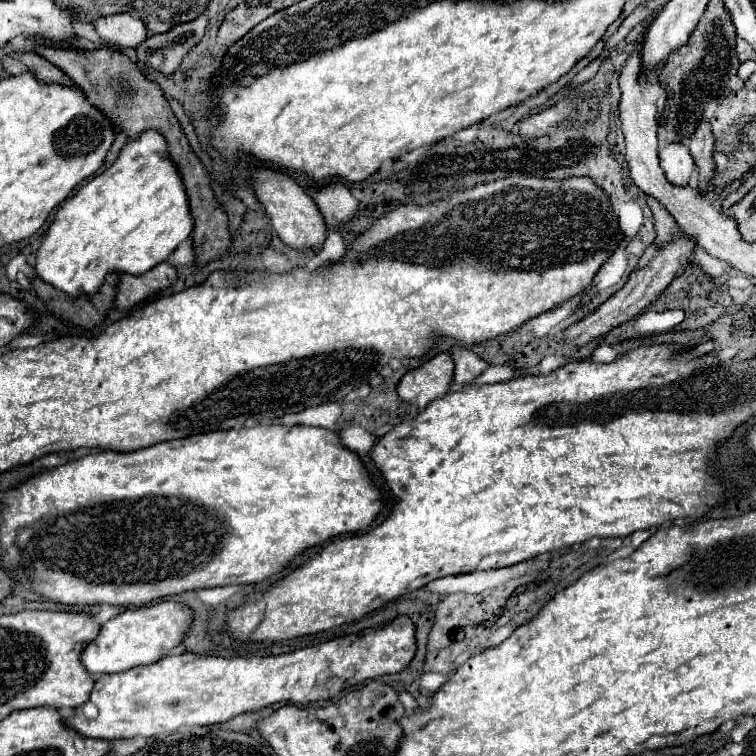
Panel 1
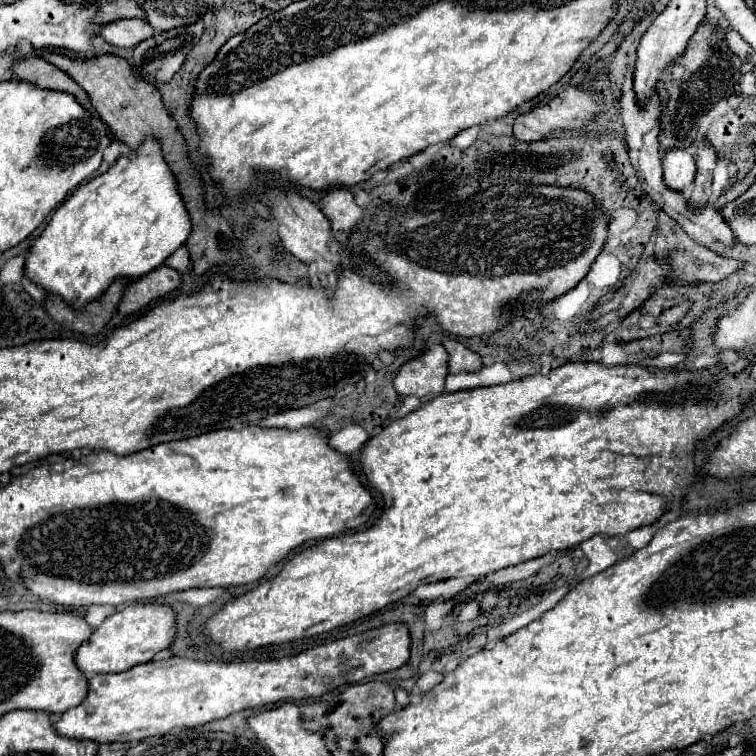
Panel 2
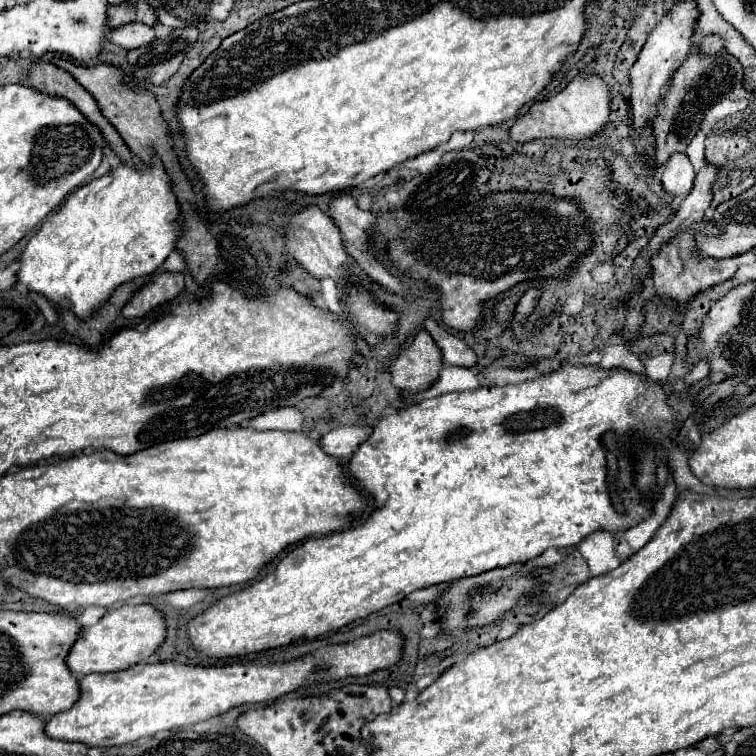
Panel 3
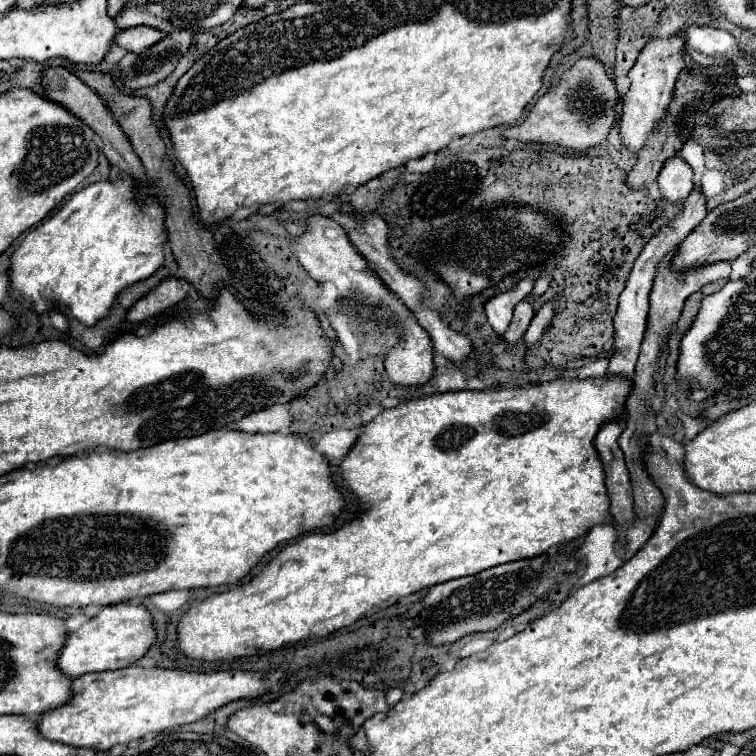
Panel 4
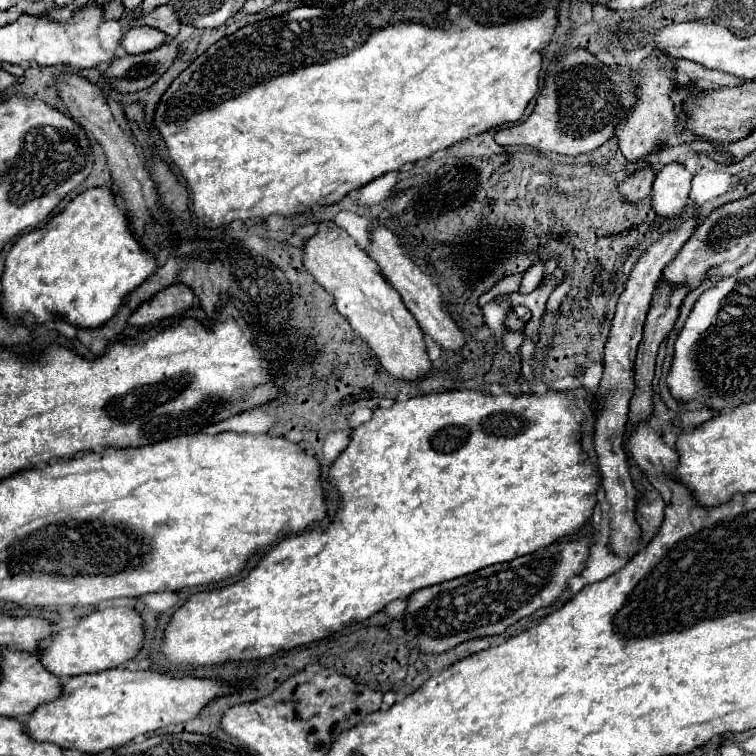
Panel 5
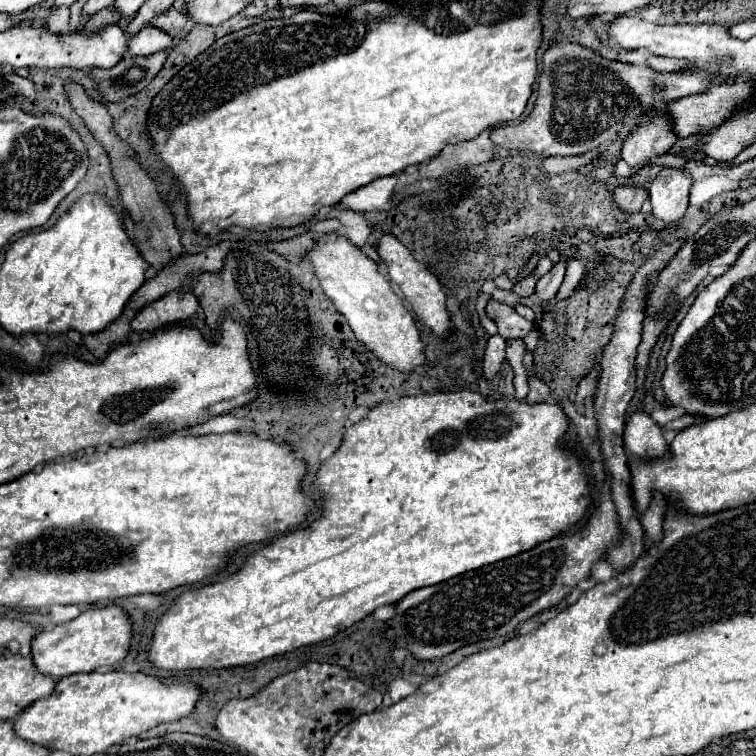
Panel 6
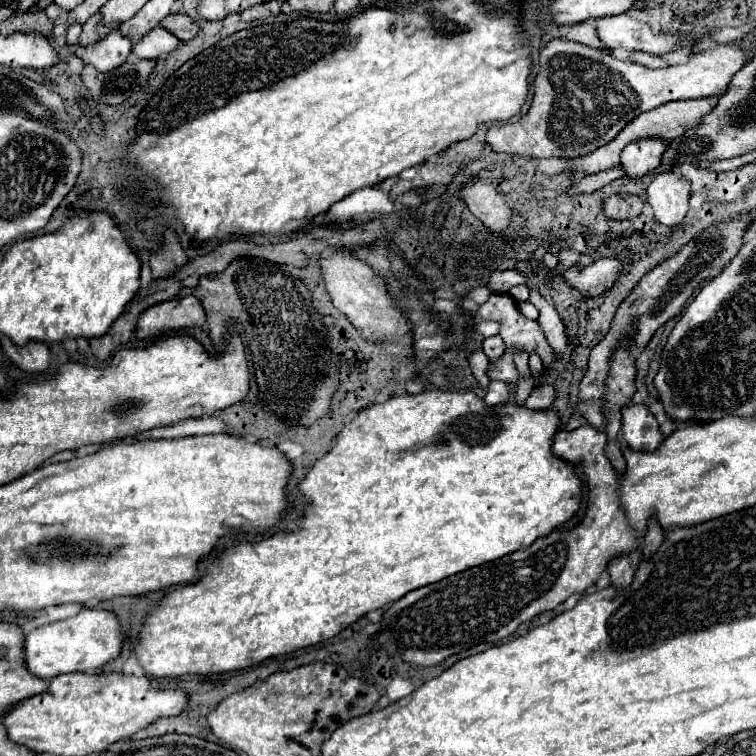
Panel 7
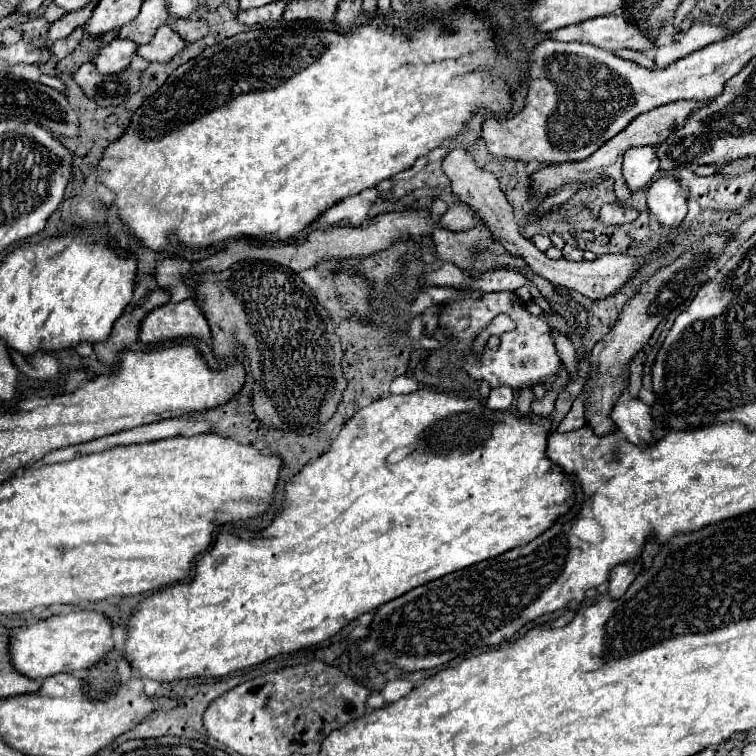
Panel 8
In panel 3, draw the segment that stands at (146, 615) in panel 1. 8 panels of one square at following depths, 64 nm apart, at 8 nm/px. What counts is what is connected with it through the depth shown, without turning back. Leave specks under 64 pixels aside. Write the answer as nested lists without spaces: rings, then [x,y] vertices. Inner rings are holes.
[[[122,604],[110,608],[100,622],[80,630],[74,646],[66,656],[66,666],[76,676],[86,676],[92,672],[118,672],[126,670],[156,652],[164,642],[166,626],[162,614],[150,604]]]

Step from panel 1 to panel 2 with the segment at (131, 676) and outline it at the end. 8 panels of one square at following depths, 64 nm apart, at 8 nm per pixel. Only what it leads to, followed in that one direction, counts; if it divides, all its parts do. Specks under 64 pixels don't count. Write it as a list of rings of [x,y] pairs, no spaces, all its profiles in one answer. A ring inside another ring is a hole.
[[[388,624],[378,630],[368,630],[360,636],[342,638],[336,642],[328,642],[316,646],[312,650],[300,652],[296,656],[286,656],[280,660],[252,660],[252,662],[198,662],[190,658],[166,658],[158,662],[138,664],[126,672],[118,674],[96,674],[88,680],[88,694],[82,704],[66,710],[54,724],[54,730],[66,738],[78,740],[94,740],[98,744],[112,742],[138,742],[150,736],[160,736],[170,732],[172,728],[194,728],[212,720],[226,718],[244,708],[256,708],[274,704],[280,700],[302,700],[322,696],[336,686],[348,682],[360,682],[362,678],[396,670],[410,656],[410,636],[406,624]]]

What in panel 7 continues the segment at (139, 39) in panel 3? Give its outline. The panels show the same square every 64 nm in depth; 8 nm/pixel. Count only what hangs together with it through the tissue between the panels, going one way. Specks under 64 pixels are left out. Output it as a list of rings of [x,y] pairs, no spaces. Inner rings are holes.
[[[156,26],[150,34],[146,34],[140,42],[134,44],[132,54],[136,58],[144,58],[144,60],[160,60],[164,56],[168,56],[172,50],[176,50],[182,42],[166,28]]]

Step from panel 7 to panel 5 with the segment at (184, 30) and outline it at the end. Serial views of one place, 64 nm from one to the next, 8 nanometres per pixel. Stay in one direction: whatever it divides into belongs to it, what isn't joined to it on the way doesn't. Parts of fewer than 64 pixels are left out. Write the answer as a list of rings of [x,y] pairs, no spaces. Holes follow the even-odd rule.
[[[160,6],[152,14],[148,14],[148,16],[138,14],[136,20],[134,20],[134,26],[144,26],[144,24],[166,32],[168,38],[174,38],[180,32],[180,26],[182,26],[178,16],[176,16],[176,12],[172,10],[172,6]]]

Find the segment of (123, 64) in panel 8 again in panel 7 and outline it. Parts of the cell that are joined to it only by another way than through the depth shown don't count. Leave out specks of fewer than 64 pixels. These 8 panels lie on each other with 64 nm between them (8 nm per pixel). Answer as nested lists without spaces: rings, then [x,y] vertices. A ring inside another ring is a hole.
[[[118,30],[110,32],[108,38],[82,48],[80,44],[72,46],[72,52],[84,60],[84,64],[92,64],[100,72],[112,72],[114,68],[122,66],[128,56],[132,54],[132,42],[124,38]]]

